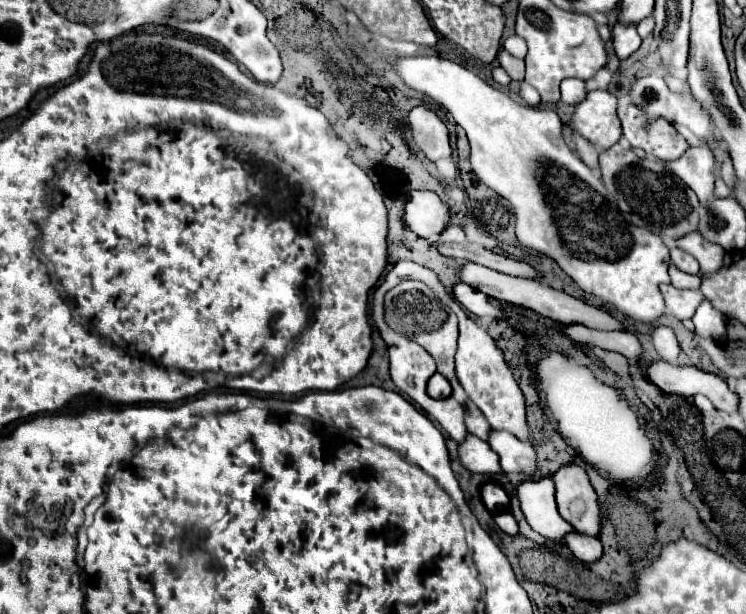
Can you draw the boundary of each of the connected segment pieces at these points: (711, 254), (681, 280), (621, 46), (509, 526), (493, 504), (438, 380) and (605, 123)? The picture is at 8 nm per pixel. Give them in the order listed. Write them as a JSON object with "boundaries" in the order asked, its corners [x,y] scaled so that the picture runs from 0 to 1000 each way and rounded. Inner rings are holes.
{"boundaries":[[[[936,378],[920,381],[917,388],[906,391],[906,401],[920,407],[922,414],[928,414],[936,430],[938,430],[938,443],[941,446],[957,446],[968,436],[968,420],[973,414],[973,407],[968,407],[968,401],[957,397],[957,394],[946,394]]],[[[898,430],[898,453],[901,453],[901,466],[906,469],[925,469],[925,472],[936,472],[941,463],[938,450],[928,450],[920,443],[912,443],[903,430]]],[[[828,36],[828,39],[823,42],[823,49],[820,49],[820,68],[823,68],[826,91],[828,91],[831,98],[836,98],[836,94],[842,94],[847,85],[853,85],[853,81],[858,78],[861,62],[858,62],[858,55],[853,52],[853,39],[839,42],[839,39]]],[[[684,834],[665,837],[665,840],[662,840],[662,847],[665,847],[668,860],[670,860],[670,863],[676,863],[678,870],[684,870],[684,873],[692,873],[692,870],[694,870],[694,853],[692,853],[692,847],[689,847],[689,840],[686,840]]],[[[651,785],[651,788],[643,795],[643,808],[646,808],[649,824],[651,824],[660,837],[681,827],[681,821],[684,821],[684,811],[681,811],[678,798],[676,798],[670,788],[662,788],[662,785]]],[[[582,609],[576,619],[574,619],[574,642],[579,648],[601,648],[606,642],[606,632],[601,625],[601,619],[592,612],[592,609]]],[[[794,147],[788,160],[772,173],[764,205],[804,244],[823,238],[834,221],[826,156],[815,147]]]]}

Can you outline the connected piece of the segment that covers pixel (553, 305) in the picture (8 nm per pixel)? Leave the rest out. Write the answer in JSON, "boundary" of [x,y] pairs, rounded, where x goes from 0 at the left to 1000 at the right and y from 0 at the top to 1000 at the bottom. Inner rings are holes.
{"boundary":[[[622,430],[619,440],[617,440],[617,459],[627,463],[627,466],[635,466],[638,472],[660,482],[660,485],[668,485],[668,489],[676,489],[676,492],[684,492],[684,495],[692,495],[692,498],[702,498],[702,502],[710,502],[716,508],[721,508],[724,515],[732,515],[732,518],[740,518],[745,524],[753,524],[753,528],[780,528],[780,531],[791,531],[794,537],[839,537],[834,524],[828,524],[826,518],[820,518],[812,505],[807,502],[799,502],[799,498],[791,498],[786,495],[783,489],[775,489],[775,485],[767,485],[761,482],[759,476],[751,476],[751,472],[743,472],[737,469],[735,463],[727,463],[721,456],[708,456],[708,453],[689,453],[689,450],[681,450],[681,446],[673,446],[673,443],[665,443],[665,440],[657,440],[651,433],[643,433],[643,430]]]}

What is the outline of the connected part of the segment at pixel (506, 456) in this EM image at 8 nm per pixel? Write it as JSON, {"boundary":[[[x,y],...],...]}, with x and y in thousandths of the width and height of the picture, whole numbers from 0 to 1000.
{"boundary":[[[657,700],[654,723],[670,743],[676,769],[694,769],[705,775],[718,769],[718,736],[708,720],[694,720],[694,713],[689,713],[689,707],[678,707],[678,700]]]}

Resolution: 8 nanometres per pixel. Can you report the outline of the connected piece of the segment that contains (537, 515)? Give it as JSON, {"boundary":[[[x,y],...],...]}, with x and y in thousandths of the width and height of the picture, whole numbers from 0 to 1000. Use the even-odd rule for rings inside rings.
{"boundary":[[[702,782],[692,795],[692,808],[697,814],[697,827],[708,847],[708,853],[735,879],[751,883],[769,860],[748,837],[743,814],[743,782]]]}

